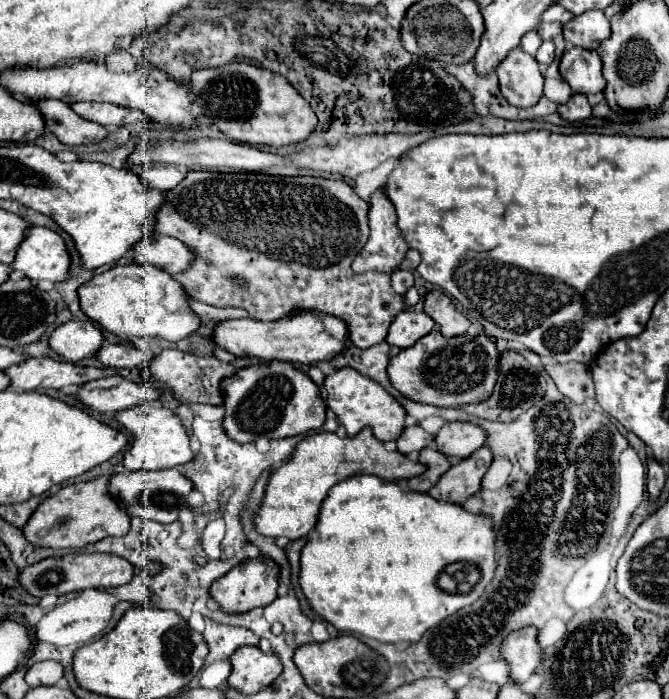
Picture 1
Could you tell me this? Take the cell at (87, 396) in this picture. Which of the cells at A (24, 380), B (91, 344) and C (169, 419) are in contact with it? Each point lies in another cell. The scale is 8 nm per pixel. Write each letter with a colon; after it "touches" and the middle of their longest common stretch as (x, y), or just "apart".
A: touches (97, 378)
B: apart
C: touches (126, 408)

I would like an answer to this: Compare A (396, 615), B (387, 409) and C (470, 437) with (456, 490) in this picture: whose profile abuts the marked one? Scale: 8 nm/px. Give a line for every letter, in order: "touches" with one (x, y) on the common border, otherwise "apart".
A: touches (442, 501)
B: apart
C: touches (468, 455)

